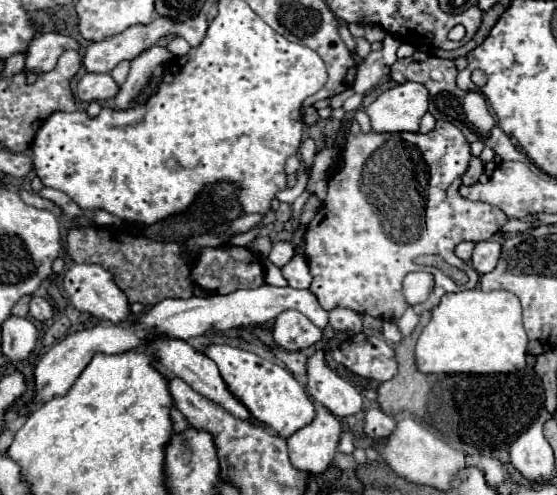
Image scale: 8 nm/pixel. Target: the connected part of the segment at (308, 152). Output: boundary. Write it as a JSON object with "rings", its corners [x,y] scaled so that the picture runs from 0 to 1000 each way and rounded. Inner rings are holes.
{"rings":[[[548,279],[548,283],[544,283],[544,291],[540,291],[540,299],[537,299],[537,315],[540,315],[540,323],[544,323],[551,335],[558,335],[558,327],[562,327],[562,315],[566,315],[566,311],[569,311],[566,283]]]}

